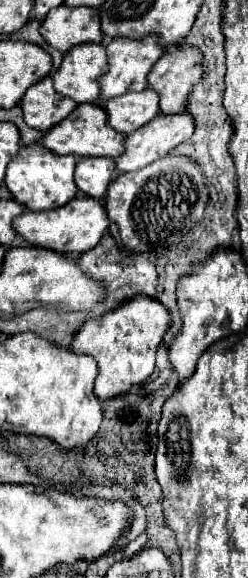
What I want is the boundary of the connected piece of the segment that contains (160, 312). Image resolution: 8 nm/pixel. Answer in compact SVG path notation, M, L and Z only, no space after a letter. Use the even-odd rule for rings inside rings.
M138 294L126 302L126 306L118 306L118 310L110 310L98 318L88 318L80 324L78 332L72 340L72 352L90 354L98 362L98 378L94 392L100 400L114 398L122 392L128 392L132 384L142 384L154 370L156 350L162 342L170 324L168 310L154 298L146 298Z

